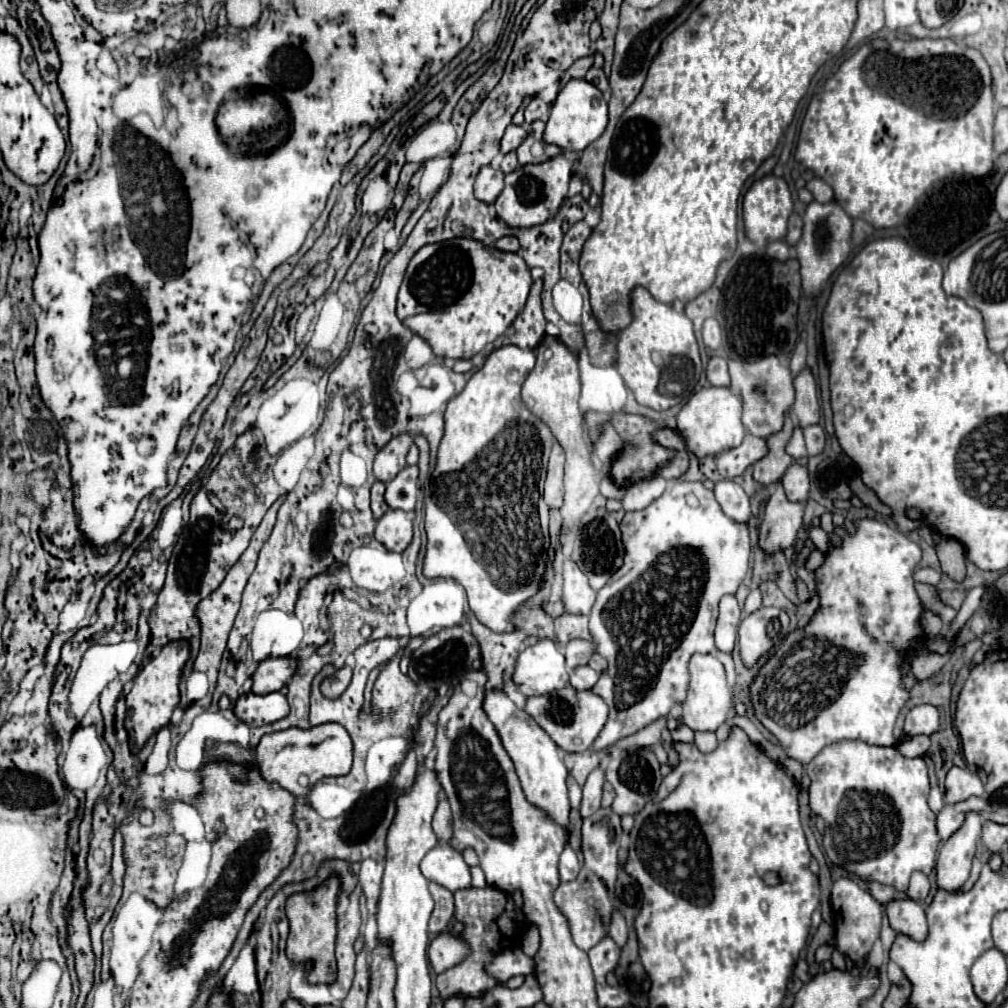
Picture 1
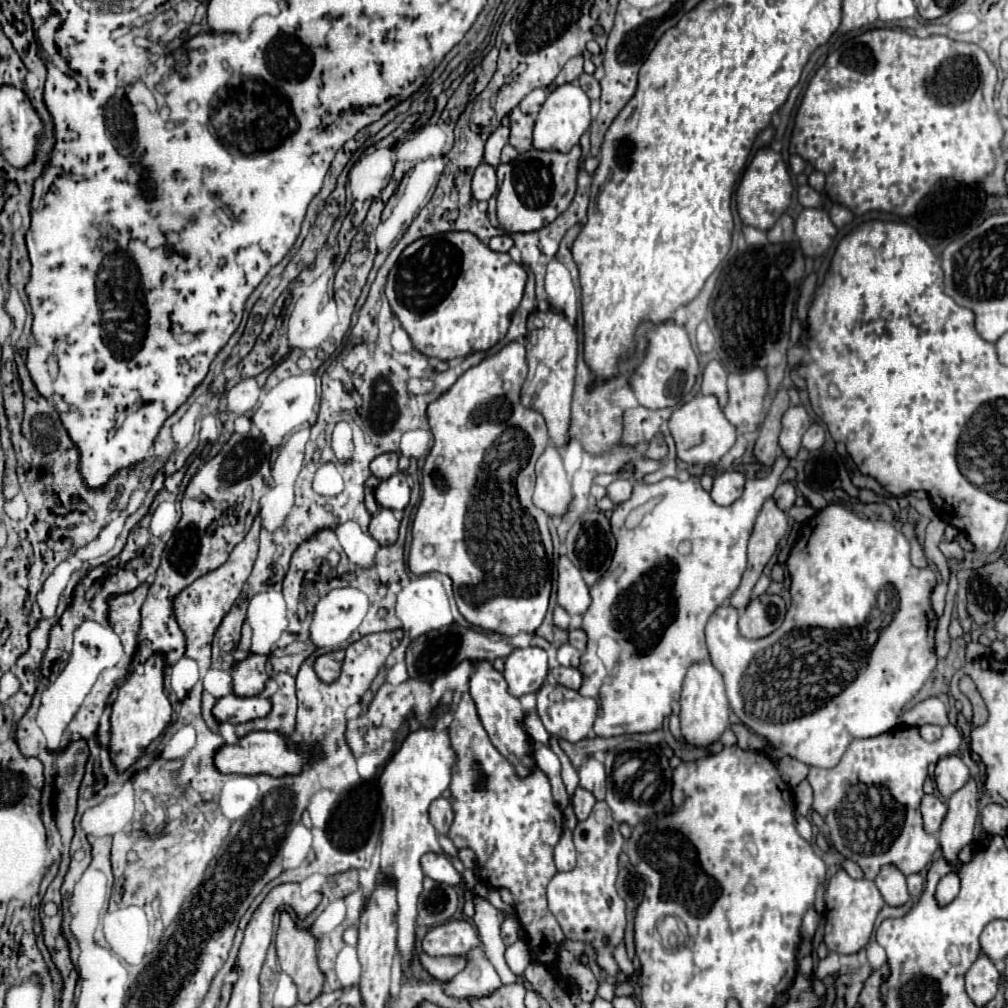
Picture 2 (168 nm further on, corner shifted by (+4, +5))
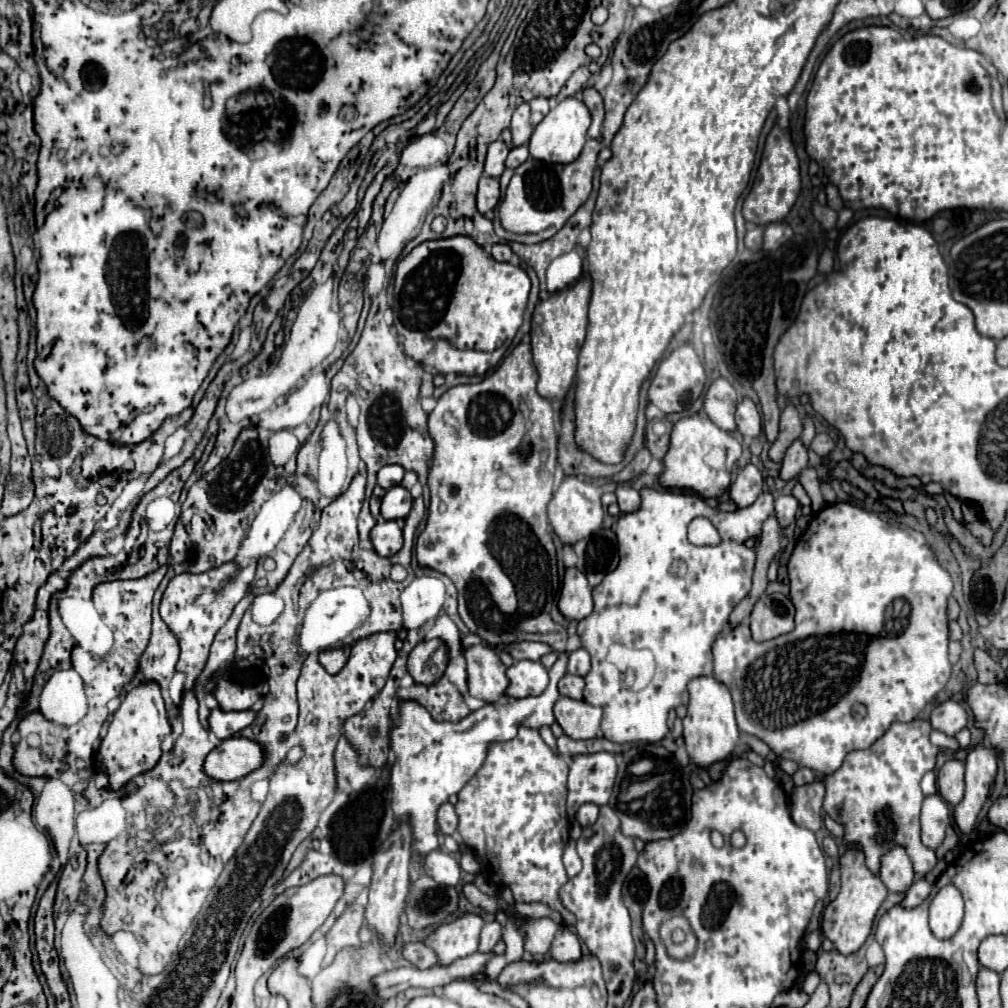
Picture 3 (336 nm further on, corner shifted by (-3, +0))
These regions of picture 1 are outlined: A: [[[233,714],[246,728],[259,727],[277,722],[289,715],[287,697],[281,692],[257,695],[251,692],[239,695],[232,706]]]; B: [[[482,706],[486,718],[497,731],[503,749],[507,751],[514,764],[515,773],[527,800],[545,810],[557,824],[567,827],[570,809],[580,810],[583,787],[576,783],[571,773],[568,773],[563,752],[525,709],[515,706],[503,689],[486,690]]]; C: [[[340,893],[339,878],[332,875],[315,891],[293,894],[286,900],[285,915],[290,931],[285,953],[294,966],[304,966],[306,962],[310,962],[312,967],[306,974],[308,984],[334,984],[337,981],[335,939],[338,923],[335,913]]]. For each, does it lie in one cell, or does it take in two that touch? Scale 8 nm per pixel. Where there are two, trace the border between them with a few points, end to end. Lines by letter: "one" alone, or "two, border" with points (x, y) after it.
A: one
B: two, border (568, 773), (566, 787), (570, 808)
C: one

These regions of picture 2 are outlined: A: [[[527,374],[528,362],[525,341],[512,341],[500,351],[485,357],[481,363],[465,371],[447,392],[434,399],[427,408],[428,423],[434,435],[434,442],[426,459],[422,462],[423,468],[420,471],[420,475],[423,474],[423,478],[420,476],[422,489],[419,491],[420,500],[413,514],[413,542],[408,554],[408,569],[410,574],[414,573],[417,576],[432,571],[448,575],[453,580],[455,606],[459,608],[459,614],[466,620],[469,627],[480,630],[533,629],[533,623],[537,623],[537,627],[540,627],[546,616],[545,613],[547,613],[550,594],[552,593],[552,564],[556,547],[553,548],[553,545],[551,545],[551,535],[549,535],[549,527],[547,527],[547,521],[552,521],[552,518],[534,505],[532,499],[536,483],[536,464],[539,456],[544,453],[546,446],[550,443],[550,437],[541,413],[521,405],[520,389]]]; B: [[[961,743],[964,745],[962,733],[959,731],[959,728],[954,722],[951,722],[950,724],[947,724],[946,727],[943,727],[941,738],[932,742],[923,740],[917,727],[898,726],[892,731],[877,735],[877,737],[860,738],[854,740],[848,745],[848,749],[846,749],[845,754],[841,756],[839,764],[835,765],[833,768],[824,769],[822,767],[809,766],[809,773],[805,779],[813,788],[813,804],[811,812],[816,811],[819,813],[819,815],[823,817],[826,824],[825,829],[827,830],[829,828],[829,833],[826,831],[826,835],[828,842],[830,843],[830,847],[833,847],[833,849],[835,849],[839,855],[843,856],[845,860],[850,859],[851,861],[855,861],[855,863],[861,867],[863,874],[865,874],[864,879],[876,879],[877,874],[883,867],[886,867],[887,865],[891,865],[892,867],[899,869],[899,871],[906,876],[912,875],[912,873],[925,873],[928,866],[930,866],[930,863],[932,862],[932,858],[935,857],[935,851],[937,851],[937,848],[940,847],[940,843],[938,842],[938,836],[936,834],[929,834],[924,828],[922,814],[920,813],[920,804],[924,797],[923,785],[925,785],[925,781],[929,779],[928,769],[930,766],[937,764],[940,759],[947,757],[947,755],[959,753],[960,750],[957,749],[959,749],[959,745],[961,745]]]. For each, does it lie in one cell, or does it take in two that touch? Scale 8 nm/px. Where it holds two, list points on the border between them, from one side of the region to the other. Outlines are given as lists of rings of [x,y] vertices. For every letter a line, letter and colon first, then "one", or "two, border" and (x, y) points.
A: one
B: one

